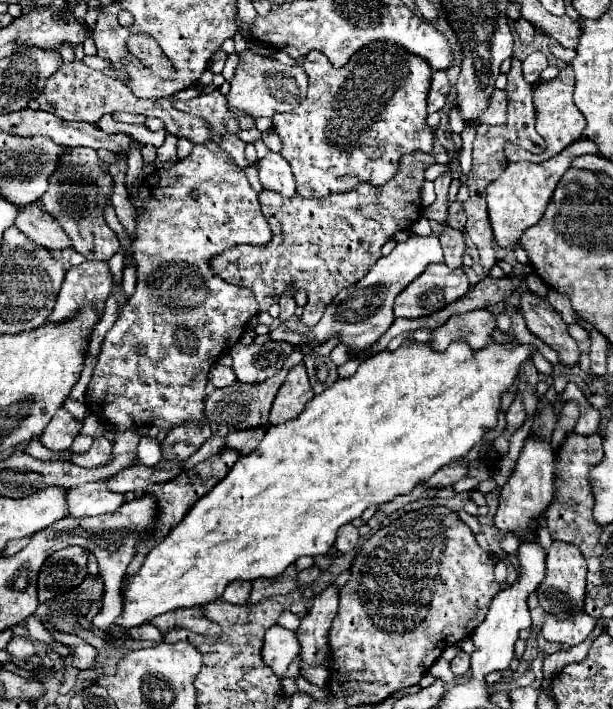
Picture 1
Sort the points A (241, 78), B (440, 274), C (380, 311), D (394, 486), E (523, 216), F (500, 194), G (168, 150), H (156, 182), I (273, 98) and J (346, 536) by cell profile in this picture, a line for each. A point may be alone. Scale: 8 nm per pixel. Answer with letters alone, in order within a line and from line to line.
A I
B
C
D
E F
G
H
J

